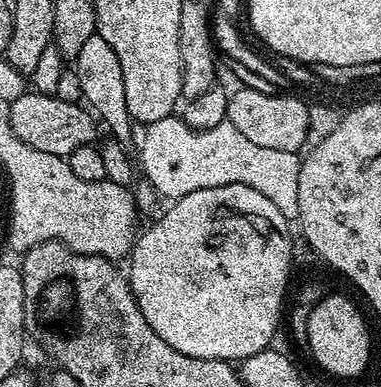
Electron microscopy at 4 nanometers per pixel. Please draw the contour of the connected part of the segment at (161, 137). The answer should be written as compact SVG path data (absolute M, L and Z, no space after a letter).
M171 115L169 117L163 117L161 120L148 123L144 130L146 131L144 132L143 138L141 140L141 148L139 150L139 158L137 154L137 160L142 175L143 172L145 174L144 179L150 185L152 185L152 187L154 187L155 191L160 197L165 198L165 196L167 196L167 199L174 200L180 198L183 195L188 195L189 192L200 191L201 188L224 187L225 184L243 184L245 187L255 188L257 192L273 201L273 204L275 204L277 208L280 209L281 214L285 216L289 222L293 222L298 219L299 209L297 208L297 183L298 177L300 176L301 158L297 152L282 152L276 150L275 148L258 147L257 144L252 144L249 140L246 140L245 136L241 136L241 134L237 132L236 128L234 128L234 126L232 126L231 122L229 121L224 121L221 124L215 126L215 128L197 131L188 127L188 125L186 125L184 120L182 120L180 117Z

